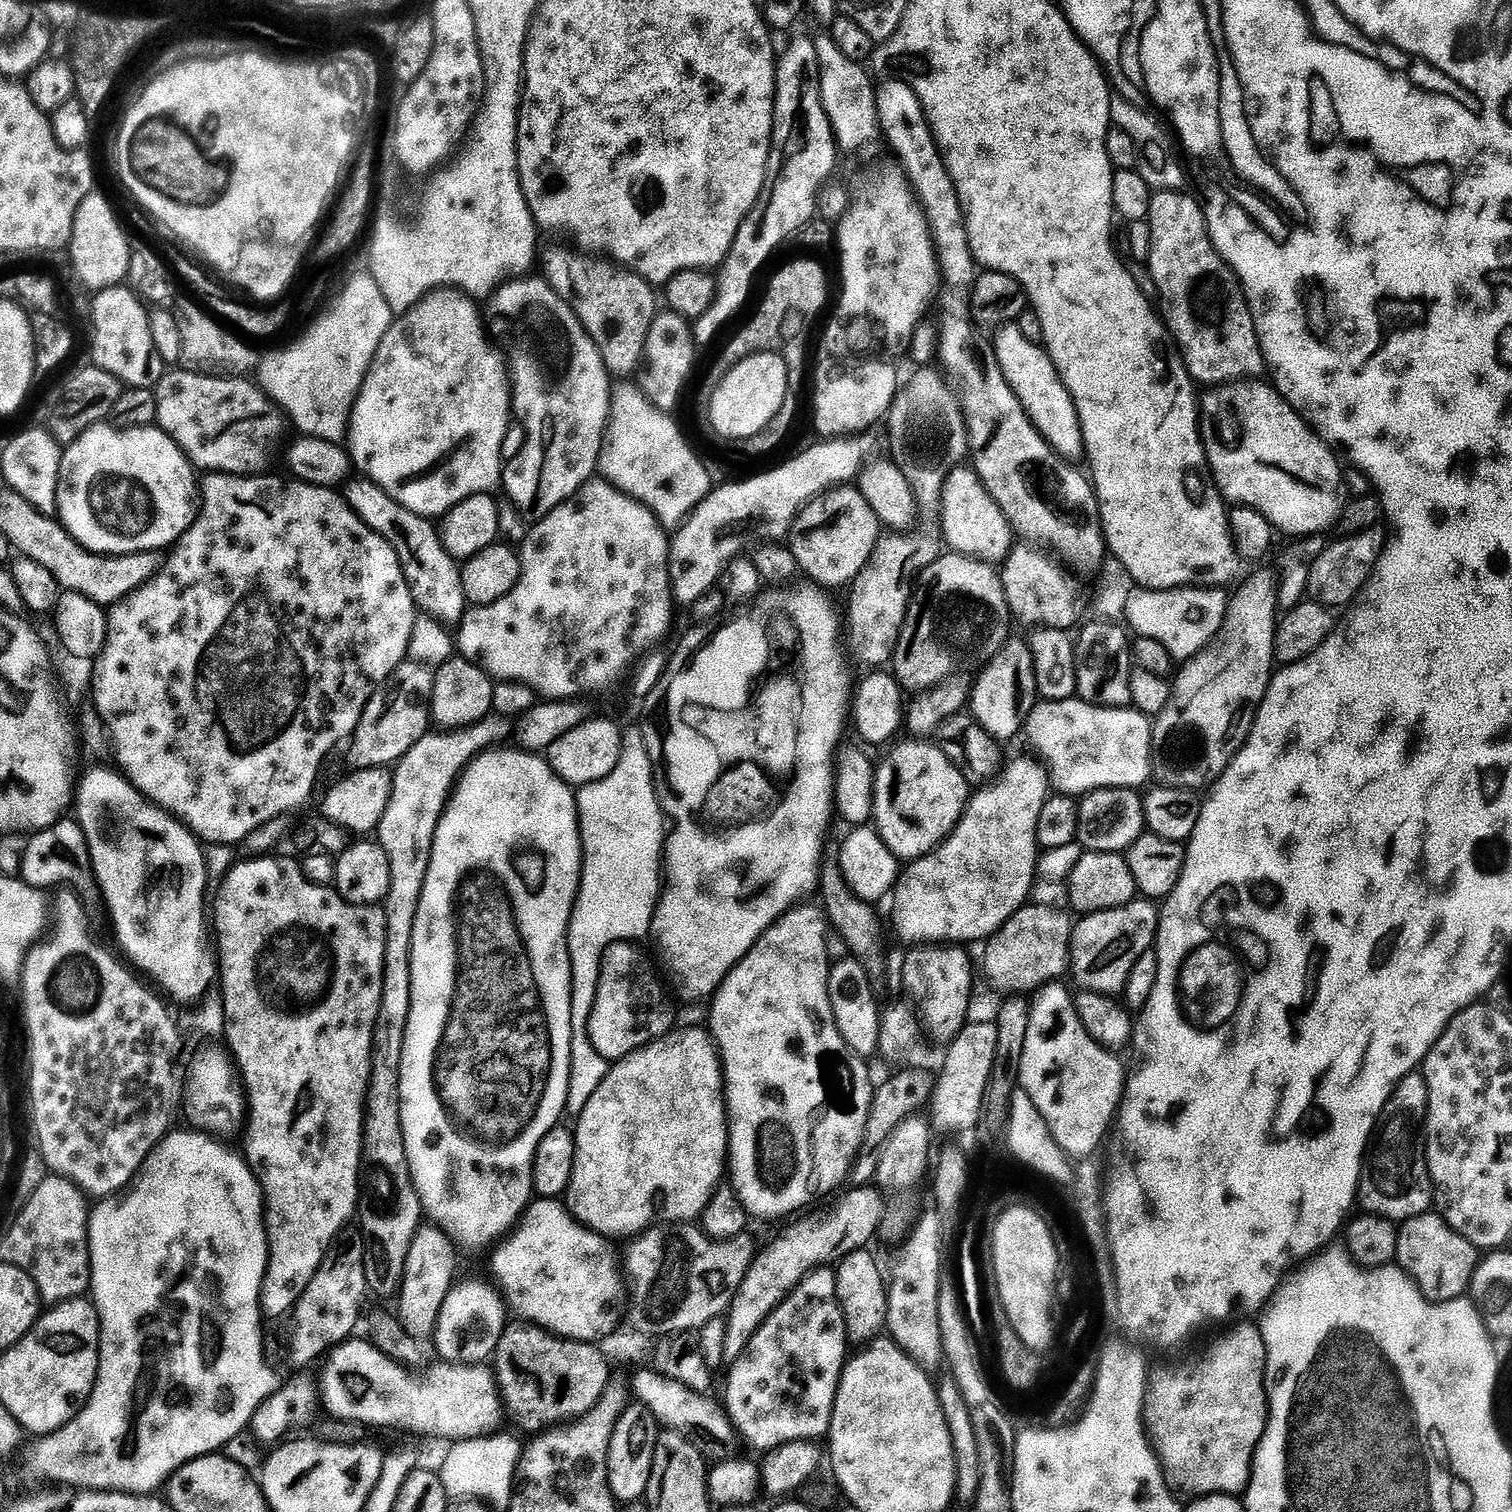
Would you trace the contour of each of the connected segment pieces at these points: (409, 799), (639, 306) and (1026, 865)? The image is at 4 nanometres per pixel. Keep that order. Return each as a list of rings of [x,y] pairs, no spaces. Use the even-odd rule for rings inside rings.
[[[489,714],[465,728],[436,730],[436,733],[433,731],[427,734],[395,765],[390,802],[386,806],[386,814],[382,814],[378,829],[378,842],[382,850],[386,850],[386,858],[390,858],[390,890],[382,905],[386,920],[390,920],[390,910],[412,910],[415,916],[418,914],[418,902],[422,898],[422,890],[432,857],[432,843],[457,780],[481,752],[511,741],[508,740],[511,736],[513,739],[513,717]]]
[[[548,248],[545,252],[543,249],[543,279],[574,310],[586,334],[601,352],[610,377],[628,376],[645,363],[647,335],[658,315],[653,285],[607,259],[572,248]]]
[[[1024,756],[1009,764],[1007,761],[998,778],[981,787],[977,791],[981,792],[969,799],[964,817],[951,836],[933,852],[911,861],[901,871],[894,889],[896,905],[892,908],[892,918],[908,946],[940,946],[945,942],[960,946],[965,943],[963,940],[987,941],[1024,907],[1036,877],[1038,814],[1042,814],[1042,806],[1050,795],[1050,773],[1039,759],[1036,760]]]

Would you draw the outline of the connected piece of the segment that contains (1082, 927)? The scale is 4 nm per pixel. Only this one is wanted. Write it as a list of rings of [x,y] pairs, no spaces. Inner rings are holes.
[[[1147,898],[1131,900],[1126,906],[1114,910],[1089,912],[1075,921],[1072,930],[1071,975],[1076,975],[1081,989],[1089,992],[1100,992],[1103,996],[1116,996],[1123,993],[1126,982],[1130,978],[1130,970],[1134,970],[1134,962],[1142,958],[1156,943],[1156,927],[1160,925],[1160,914],[1157,905]]]

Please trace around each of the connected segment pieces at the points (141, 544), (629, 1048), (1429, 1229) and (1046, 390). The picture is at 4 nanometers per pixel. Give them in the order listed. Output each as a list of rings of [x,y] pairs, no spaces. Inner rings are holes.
[[[101,422],[87,428],[67,445],[69,448],[63,449],[56,491],[59,523],[80,545],[102,556],[153,554],[159,548],[171,549],[198,515],[198,476],[196,480],[194,465],[159,426],[129,426],[119,432],[110,425]]]
[[[632,942],[612,944],[600,960],[600,978],[588,1023],[594,1050],[610,1062],[624,1060],[630,1053],[647,1048],[673,1031],[672,1008],[660,989],[660,980],[652,964]]]
[[[1435,1211],[1405,1220],[1399,1225],[1395,1263],[1412,1279],[1416,1289],[1435,1303],[1445,1304],[1448,1300],[1461,1299],[1469,1291],[1472,1276],[1481,1259],[1481,1249],[1462,1238],[1462,1234],[1455,1232],[1443,1215]]]
[[[1016,322],[1004,324],[996,334],[996,364],[1000,367],[1001,374],[1004,375],[1002,377],[1003,383],[1008,384],[1010,390],[1017,396],[1018,402],[1025,408],[1033,427],[1040,432],[1042,438],[1061,461],[1073,462],[1072,460],[1078,459],[1079,456],[1081,459],[1085,455],[1084,435],[1078,418],[1076,402],[1072,399],[1070,390],[1066,390],[1066,386],[1061,382],[1058,370],[1048,357],[1047,351],[1039,343],[1026,338]]]

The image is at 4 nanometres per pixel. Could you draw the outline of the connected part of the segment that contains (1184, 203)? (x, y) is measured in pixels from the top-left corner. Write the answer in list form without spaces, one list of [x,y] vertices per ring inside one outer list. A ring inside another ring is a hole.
[[[1187,191],[1156,192],[1149,202],[1146,221],[1152,231],[1152,249],[1149,252],[1146,269],[1152,275],[1152,284],[1160,295],[1158,312],[1162,317],[1168,335],[1184,357],[1193,381],[1203,386],[1223,386],[1237,382],[1256,382],[1265,375],[1266,361],[1260,345],[1260,335],[1248,305],[1248,295],[1236,276],[1221,258],[1208,233],[1201,201],[1187,196]]]

